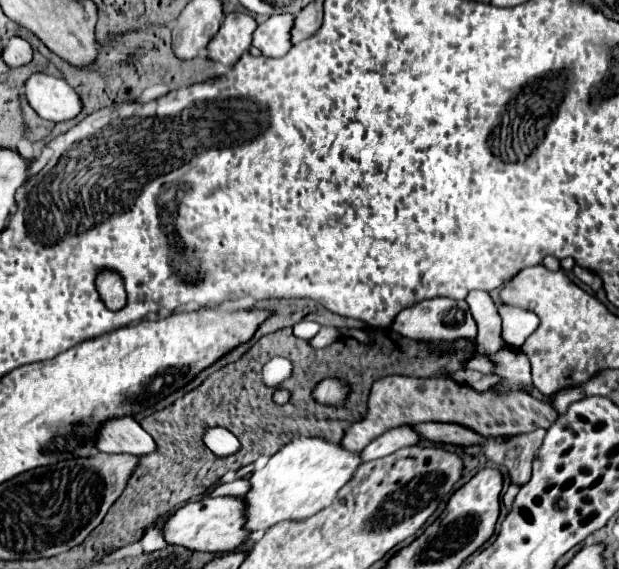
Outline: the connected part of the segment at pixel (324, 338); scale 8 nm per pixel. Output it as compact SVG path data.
M320 328L320 332L310 340L310 346L314 346L314 348L326 348L326 346L330 346L336 338L340 336L340 332L336 330L336 328Z

